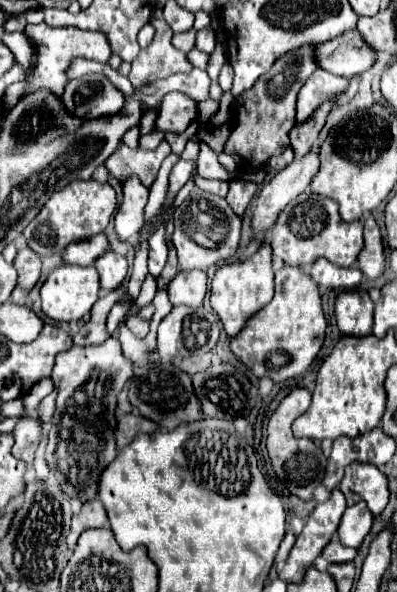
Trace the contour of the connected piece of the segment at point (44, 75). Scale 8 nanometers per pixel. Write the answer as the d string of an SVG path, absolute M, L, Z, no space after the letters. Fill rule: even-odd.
M27 23L25 35L37 47L37 55L39 55L35 69L29 73L31 79L27 83L25 93L33 93L35 89L43 87L43 89L51 89L51 93L55 93L55 95L61 95L63 87L67 83L65 69L67 69L71 57L81 55L81 57L87 57L87 59L93 59L99 63L107 63L113 53L111 45L107 41L107 35L99 33L99 31L85 31L85 29L77 29L77 27L51 27L47 23L37 23L37 25Z

